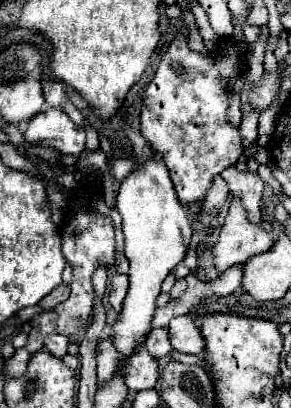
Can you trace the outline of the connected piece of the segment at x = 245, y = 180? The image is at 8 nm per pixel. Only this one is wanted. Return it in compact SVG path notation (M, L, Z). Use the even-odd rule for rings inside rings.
M230 165L226 167L226 171L222 171L222 177L226 179L230 193L242 199L242 205L248 211L248 219L260 219L260 199L264 191L264 181L258 177L258 173L250 169L240 169L238 165Z

